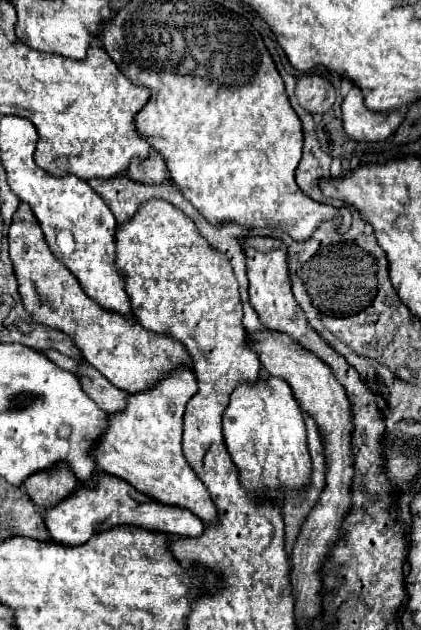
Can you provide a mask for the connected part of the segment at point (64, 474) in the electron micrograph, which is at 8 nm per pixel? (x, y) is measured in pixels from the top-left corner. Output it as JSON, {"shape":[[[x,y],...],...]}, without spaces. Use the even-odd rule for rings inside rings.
{"shape":[[[59,465],[55,471],[31,475],[23,483],[23,487],[39,509],[51,509],[53,505],[69,497],[79,487],[79,483],[65,465]]]}

